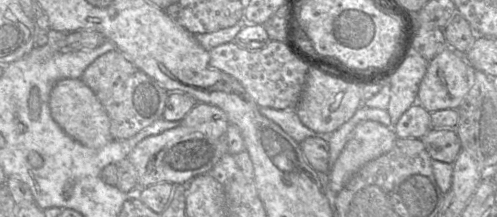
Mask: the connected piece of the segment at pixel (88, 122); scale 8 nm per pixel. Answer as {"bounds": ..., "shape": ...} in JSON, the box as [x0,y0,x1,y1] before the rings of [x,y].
{"bounds":[49,79,113,149],"shape":[[[62,79],[53,86],[49,107],[54,121],[77,142],[93,149],[113,140],[109,117],[95,93],[81,79]]]}

